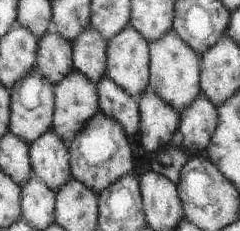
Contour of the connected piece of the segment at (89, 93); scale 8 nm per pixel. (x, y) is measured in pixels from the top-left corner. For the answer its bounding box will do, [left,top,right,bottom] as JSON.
[51,69,100,148]

